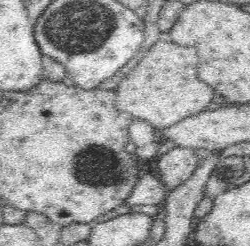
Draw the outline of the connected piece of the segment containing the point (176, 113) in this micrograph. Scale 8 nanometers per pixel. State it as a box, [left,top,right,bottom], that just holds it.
[116,42,213,128]

